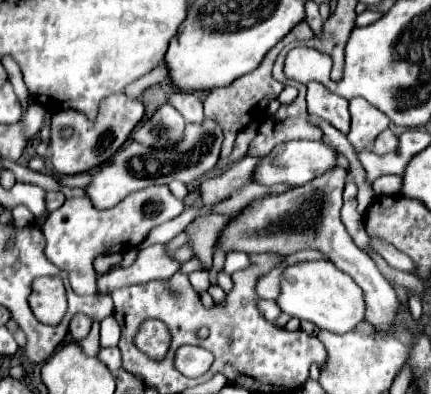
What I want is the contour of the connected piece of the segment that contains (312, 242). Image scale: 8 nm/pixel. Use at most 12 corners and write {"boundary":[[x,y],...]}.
{"boundary":[[347,172],[253,200],[219,244],[323,252],[365,290],[367,322],[395,328],[399,300],[339,218]]}

